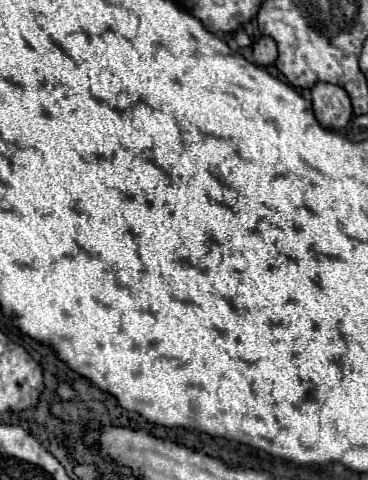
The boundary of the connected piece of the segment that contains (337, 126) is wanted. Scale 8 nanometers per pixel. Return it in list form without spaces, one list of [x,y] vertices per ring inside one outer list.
[[[318,82],[312,88],[312,108],[316,120],[330,130],[342,130],[352,118],[352,106],[348,94],[334,84]]]

